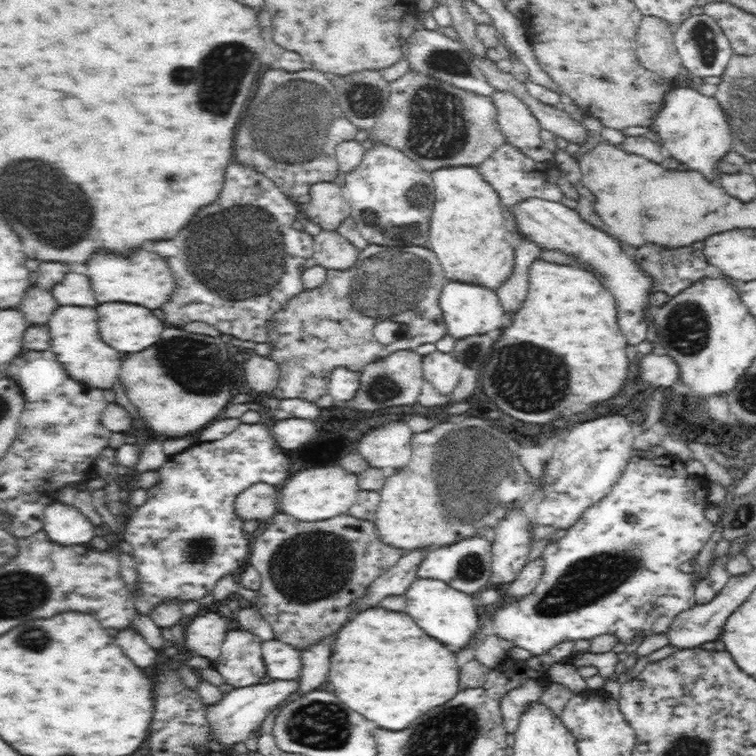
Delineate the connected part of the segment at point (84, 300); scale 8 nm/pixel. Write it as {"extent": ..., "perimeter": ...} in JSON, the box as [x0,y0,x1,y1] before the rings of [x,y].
{"extent":[51,271,98,308],"perimeter":[[[83,271],[68,273],[51,293],[60,305],[96,308],[98,302],[91,287],[90,279]]]}

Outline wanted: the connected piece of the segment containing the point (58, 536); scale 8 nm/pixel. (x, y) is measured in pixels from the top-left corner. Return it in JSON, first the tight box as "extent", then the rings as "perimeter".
{"extent":[40,501,95,546],"perimeter":[[[60,501],[46,508],[40,526],[48,539],[60,546],[89,546],[95,534],[92,521],[84,513]]]}

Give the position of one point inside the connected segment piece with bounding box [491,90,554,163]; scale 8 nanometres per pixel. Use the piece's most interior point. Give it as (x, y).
(515, 120)

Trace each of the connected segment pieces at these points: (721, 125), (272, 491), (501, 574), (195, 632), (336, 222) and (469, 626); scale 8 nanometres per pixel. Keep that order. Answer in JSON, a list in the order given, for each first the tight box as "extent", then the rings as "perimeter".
[{"extent":[652,87,732,184],"perimeter":[[[674,87],[666,96],[662,110],[654,119],[652,129],[665,153],[680,162],[679,170],[696,171],[706,181],[716,184],[720,162],[732,150],[732,132],[717,97],[709,97],[691,87]]]},{"extent":[237,483,280,522],"perimeter":[[[267,483],[254,484],[237,496],[237,515],[246,521],[260,522],[264,518],[270,518],[276,514],[279,497],[280,486]]]},{"extent":[489,510,533,584],"perimeter":[[[523,510],[510,512],[495,528],[495,540],[491,544],[493,551],[490,564],[489,584],[506,584],[514,581],[528,562],[528,554],[533,543],[530,536],[528,515]]]},{"extent":[184,612,229,664],"perimeter":[[[207,612],[195,615],[185,626],[184,645],[195,656],[204,656],[212,664],[220,656],[222,643],[229,631],[229,622],[222,614]]]},{"extent":[301,183,352,231],"perimeter":[[[316,183],[309,191],[310,201],[303,203],[301,210],[320,228],[336,231],[345,218],[352,216],[352,205],[337,183]]]},{"extent":[403,579,480,653],"perimeter":[[[432,579],[415,580],[403,594],[406,608],[404,612],[414,619],[414,622],[432,638],[442,642],[450,648],[450,652],[457,653],[469,646],[470,642],[480,630],[478,612],[474,606],[474,598],[454,588],[448,587],[440,580]]]}]

